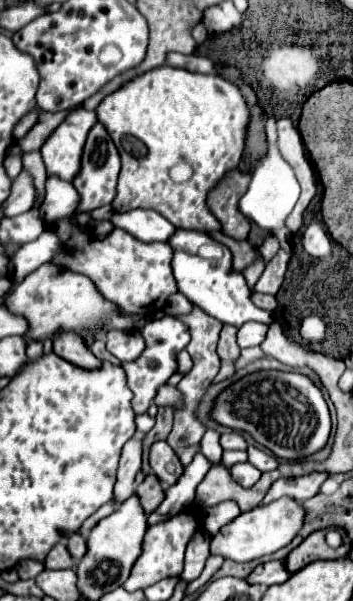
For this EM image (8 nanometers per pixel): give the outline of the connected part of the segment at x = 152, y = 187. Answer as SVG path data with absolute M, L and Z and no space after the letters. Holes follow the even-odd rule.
M161 66L141 78L131 80L129 86L123 86L113 96L109 94L99 104L97 118L107 128L121 154L117 198L111 204L113 212L145 208L157 210L177 228L201 230L207 234L221 230L221 222L207 208L207 196L229 170L239 166L249 128L249 106L235 84L213 74L193 74L181 68ZM181 162L187 162L193 168L193 176L187 182L177 184L171 180L169 170Z

